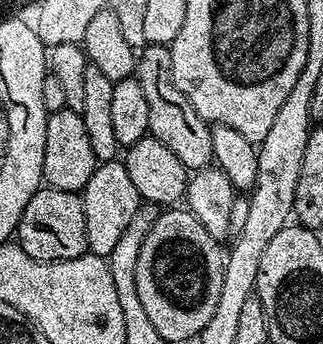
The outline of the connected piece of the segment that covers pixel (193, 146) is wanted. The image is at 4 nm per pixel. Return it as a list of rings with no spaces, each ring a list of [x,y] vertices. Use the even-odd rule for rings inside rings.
[[[146,44],[140,49],[137,57],[135,78],[139,86],[143,86],[143,95],[147,98],[147,114],[149,115],[148,135],[154,136],[183,166],[190,170],[200,170],[210,167],[213,160],[210,125],[202,120],[200,114],[187,102],[187,98],[175,86],[171,70],[171,54],[163,44]]]

